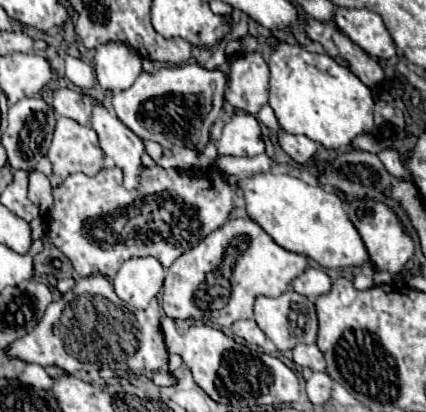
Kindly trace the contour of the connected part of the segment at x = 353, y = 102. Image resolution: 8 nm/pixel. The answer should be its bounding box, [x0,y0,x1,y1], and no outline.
[270,43,374,149]

